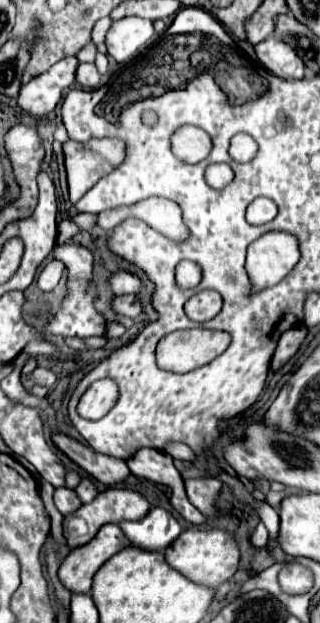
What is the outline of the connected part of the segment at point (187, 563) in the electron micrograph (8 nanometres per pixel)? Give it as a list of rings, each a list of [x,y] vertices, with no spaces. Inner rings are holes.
[[[187,529],[177,537],[177,541],[173,541],[173,545],[169,545],[169,549],[165,549],[165,559],[191,581],[207,587],[219,587],[235,575],[241,553],[235,535],[225,529]]]

